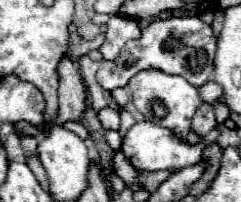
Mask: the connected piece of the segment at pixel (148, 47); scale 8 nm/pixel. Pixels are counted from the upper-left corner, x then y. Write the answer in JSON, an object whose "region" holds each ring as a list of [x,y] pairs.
{"region":[[[185,16],[185,18],[171,18],[153,20],[141,30],[141,36],[129,40],[121,54],[115,60],[103,60],[101,68],[97,70],[97,82],[105,90],[115,90],[117,86],[127,86],[129,78],[133,78],[141,70],[161,70],[165,74],[183,76],[193,86],[201,86],[209,80],[213,72],[213,56],[217,48],[217,38],[209,24],[205,24],[199,16]]]}

